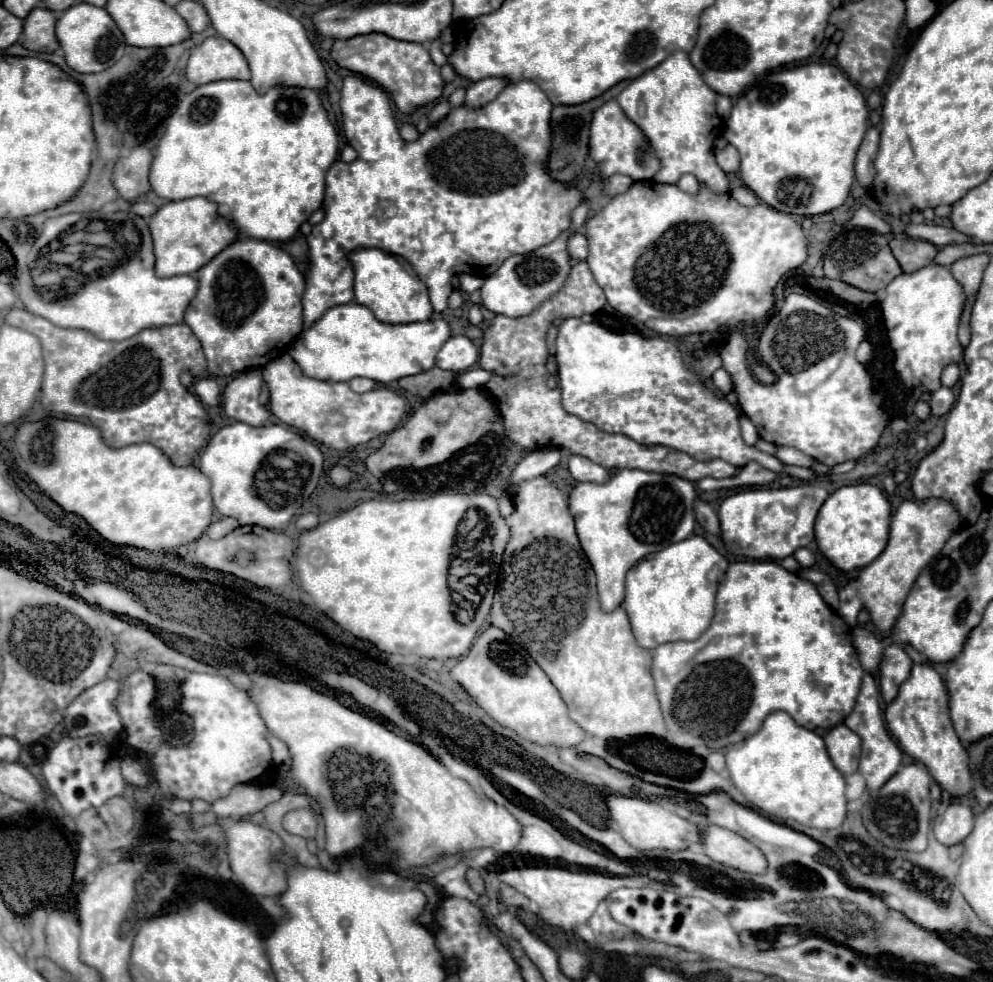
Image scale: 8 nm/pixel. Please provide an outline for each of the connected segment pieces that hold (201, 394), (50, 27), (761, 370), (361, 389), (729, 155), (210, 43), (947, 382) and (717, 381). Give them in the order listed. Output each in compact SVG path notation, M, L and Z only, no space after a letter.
M205 377L195 383L195 395L203 405L217 405L221 397L221 387L213 377Z
M35 7L25 17L23 27L23 47L39 53L51 53L59 49L59 41L55 37L55 15L45 7Z
M755 363L755 365L753 365L753 375L755 375L761 383L773 383L773 381L775 381L775 375L773 375L765 365L761 365L761 363Z
M355 377L349 381L349 387L357 393L365 393L365 391L371 391L377 387L377 383L373 379L365 379L365 377Z
M727 145L723 151L715 153L717 157L717 163L719 167L725 171L725 173L735 173L739 169L739 153L733 145Z
M209 37L191 53L185 75L195 85L219 79L249 79L249 65L231 41Z
M956 364L948 365L941 375L942 385L952 388L960 379L960 369Z
M717 369L713 373L713 385L727 395L731 391L731 387L733 387L733 381L731 381L731 377L729 377L729 373L725 369Z

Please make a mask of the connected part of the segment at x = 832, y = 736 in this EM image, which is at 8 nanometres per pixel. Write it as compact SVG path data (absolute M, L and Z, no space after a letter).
M845 723L835 725L825 735L825 745L827 745L833 765L843 775L851 775L857 771L859 755L861 755L861 739Z

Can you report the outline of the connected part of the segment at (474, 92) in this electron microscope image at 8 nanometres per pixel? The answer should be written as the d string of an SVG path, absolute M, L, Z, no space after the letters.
M489 77L489 79L475 81L467 89L465 105L469 105L469 107L481 107L481 105L493 101L507 85L509 85L507 77Z

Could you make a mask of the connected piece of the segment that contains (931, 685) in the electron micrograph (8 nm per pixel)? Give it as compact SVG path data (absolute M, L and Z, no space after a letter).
M927 663L913 665L911 677L901 685L899 695L885 709L885 719L889 731L897 737L901 749L913 759L921 761L941 789L949 791L953 797L971 791L971 775L967 767L967 751L953 731L949 717L949 697L941 675Z

